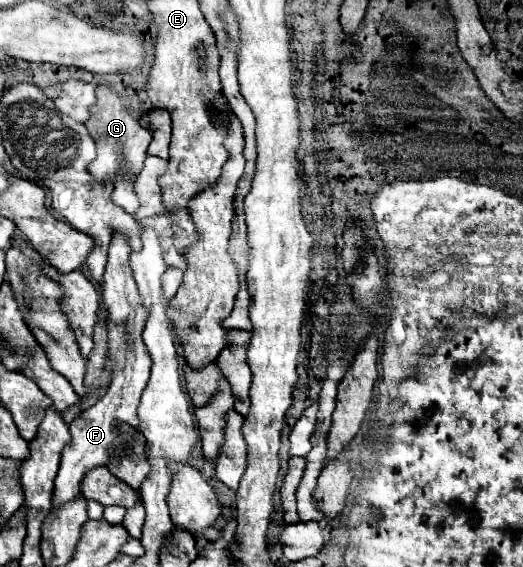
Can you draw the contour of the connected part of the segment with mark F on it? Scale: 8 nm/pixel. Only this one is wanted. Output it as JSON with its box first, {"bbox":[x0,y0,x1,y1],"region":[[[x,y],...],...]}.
{"bbox":[52,234,150,508],"region":[[[114,234],[110,250],[108,250],[108,266],[104,274],[102,284],[102,302],[108,312],[108,356],[106,356],[106,370],[110,374],[110,384],[106,388],[106,394],[84,410],[84,416],[76,416],[70,424],[70,444],[62,450],[62,462],[56,476],[56,492],[52,506],[58,508],[64,502],[70,502],[78,498],[80,494],[80,480],[86,470],[94,466],[108,464],[108,458],[112,452],[120,452],[128,448],[128,444],[118,434],[116,426],[118,422],[126,422],[140,430],[140,420],[136,416],[136,408],[140,402],[140,396],[146,388],[146,382],[150,378],[150,354],[142,342],[142,330],[146,324],[146,306],[142,302],[142,296],[138,294],[132,268],[130,268],[130,246],[122,234]]]}

